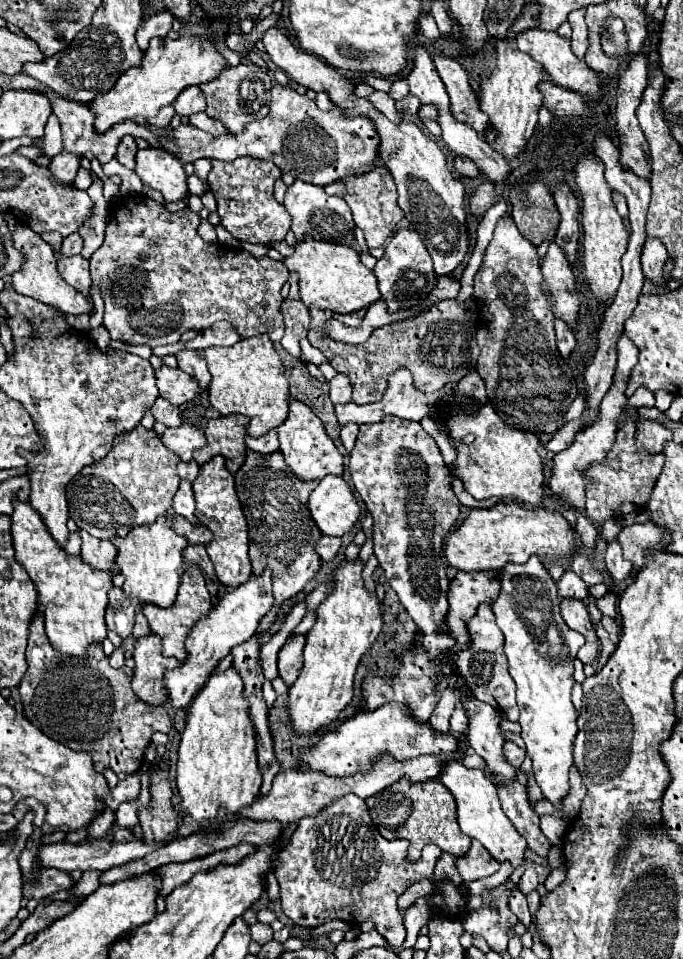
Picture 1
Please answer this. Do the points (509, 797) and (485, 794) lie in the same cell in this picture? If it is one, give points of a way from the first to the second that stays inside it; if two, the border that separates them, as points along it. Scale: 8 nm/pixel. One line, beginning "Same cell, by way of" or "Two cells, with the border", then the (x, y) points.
Two cells, with the border (495, 782), (503, 812), (511, 820), (517, 832), (525, 838), (528, 847)

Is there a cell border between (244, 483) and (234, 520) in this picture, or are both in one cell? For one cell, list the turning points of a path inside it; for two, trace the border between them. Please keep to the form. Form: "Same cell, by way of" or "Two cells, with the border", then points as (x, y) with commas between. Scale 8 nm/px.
Two cells, with the border (234, 475), (235, 490), (237, 496), (239, 497), (239, 502), (241, 503), (248, 524), (248, 555), (252, 564), (252, 573)

